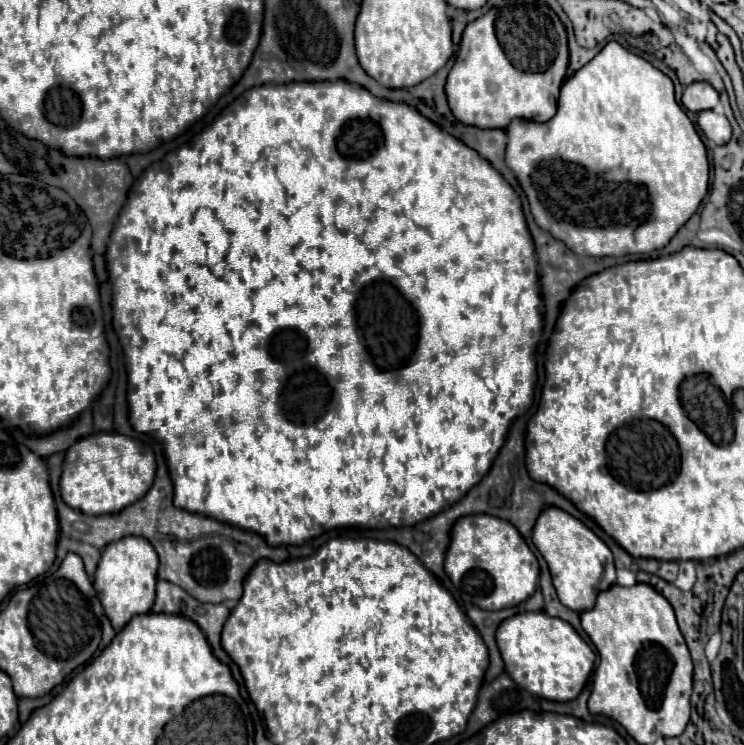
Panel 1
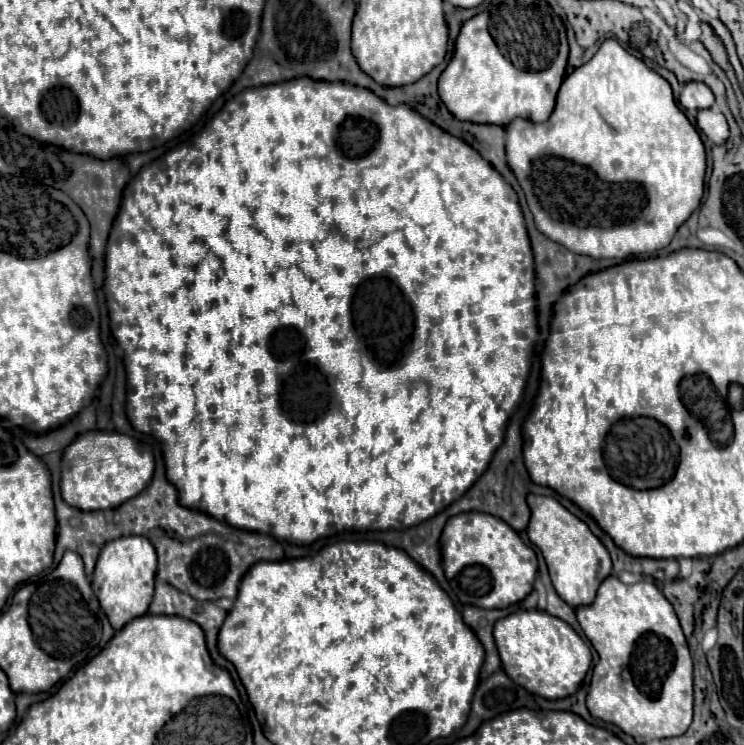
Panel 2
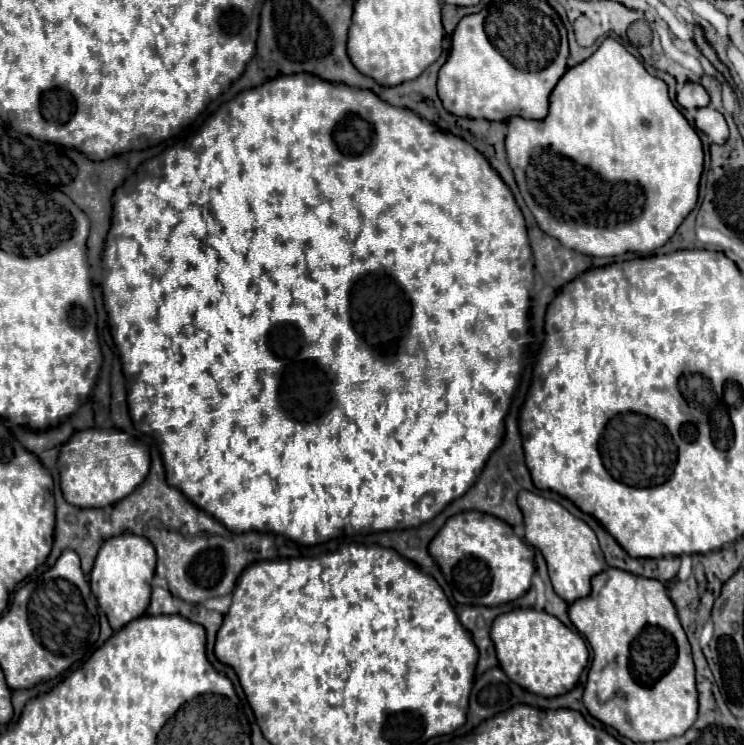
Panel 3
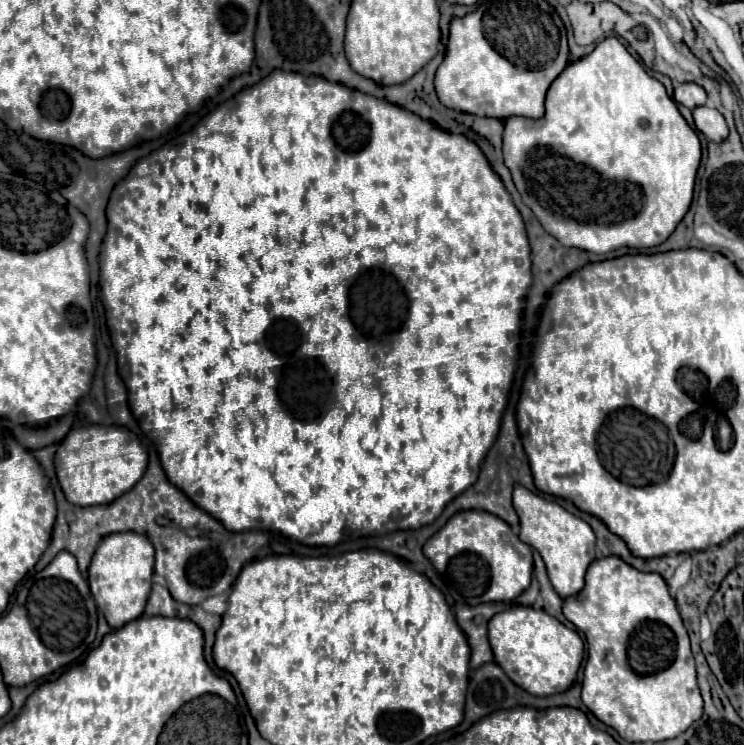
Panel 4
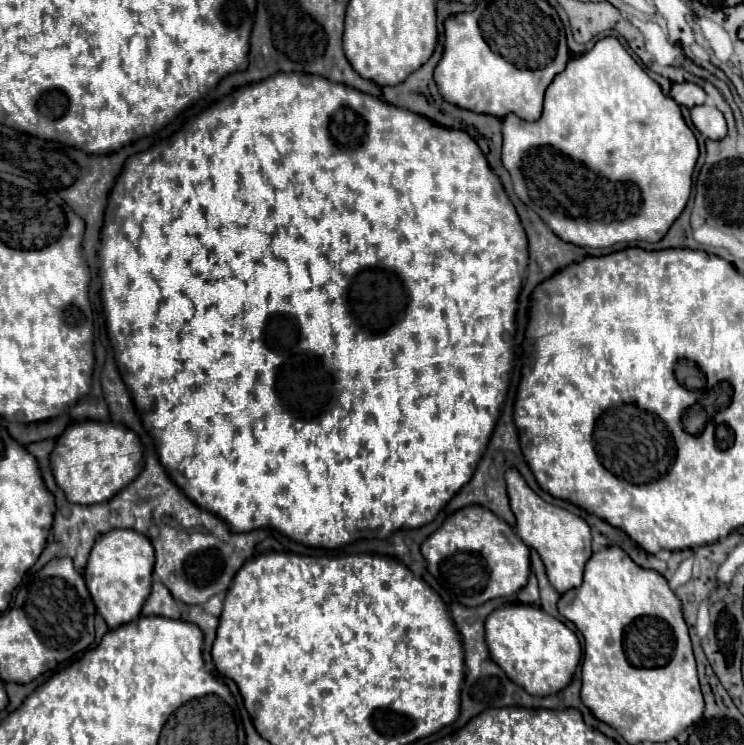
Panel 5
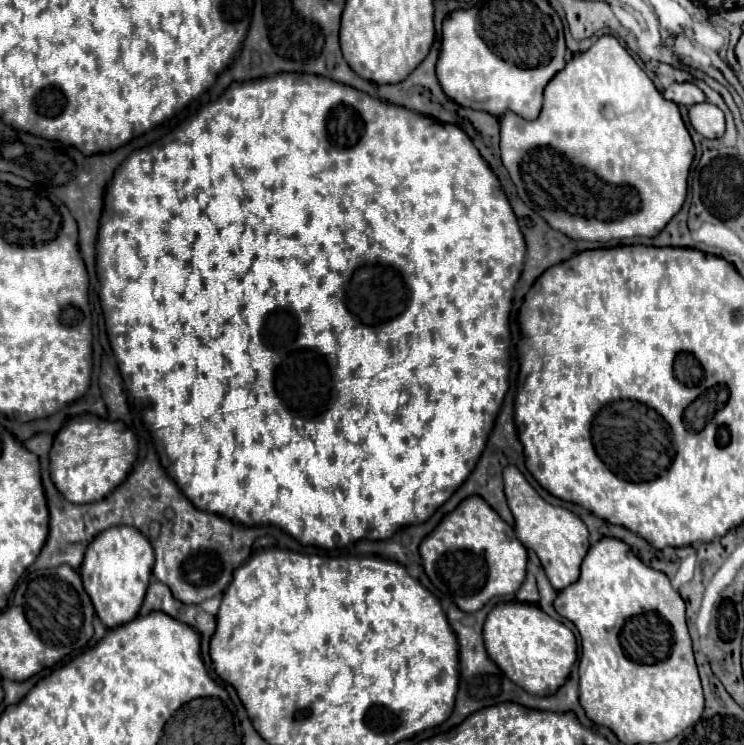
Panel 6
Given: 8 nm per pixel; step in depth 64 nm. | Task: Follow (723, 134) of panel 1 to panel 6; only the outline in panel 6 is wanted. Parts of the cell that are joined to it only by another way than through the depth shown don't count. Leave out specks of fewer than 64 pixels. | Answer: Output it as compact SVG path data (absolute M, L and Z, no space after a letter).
M702 102L702 104L694 104L690 108L690 124L694 126L694 130L698 134L702 134L704 138L720 138L724 134L724 114L718 106Z

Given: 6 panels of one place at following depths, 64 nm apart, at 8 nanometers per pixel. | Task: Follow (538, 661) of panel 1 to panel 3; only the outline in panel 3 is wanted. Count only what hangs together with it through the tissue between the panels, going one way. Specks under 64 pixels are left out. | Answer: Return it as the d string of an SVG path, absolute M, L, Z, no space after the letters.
M518 608L500 614L492 624L490 636L496 646L500 668L506 672L506 676L538 696L552 698L570 692L588 666L590 654L582 636L544 610Z

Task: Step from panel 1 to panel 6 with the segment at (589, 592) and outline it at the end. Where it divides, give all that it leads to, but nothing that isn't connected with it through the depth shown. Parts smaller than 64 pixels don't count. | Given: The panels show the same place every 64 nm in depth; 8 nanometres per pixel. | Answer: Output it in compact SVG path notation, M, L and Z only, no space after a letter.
M516 466L504 468L504 486L510 510L516 518L516 536L526 548L532 548L538 554L550 584L556 590L564 590L566 586L574 584L580 578L580 564L590 548L590 534L586 524L570 510L552 506L546 500L542 500L540 494L526 482L526 478L518 472Z

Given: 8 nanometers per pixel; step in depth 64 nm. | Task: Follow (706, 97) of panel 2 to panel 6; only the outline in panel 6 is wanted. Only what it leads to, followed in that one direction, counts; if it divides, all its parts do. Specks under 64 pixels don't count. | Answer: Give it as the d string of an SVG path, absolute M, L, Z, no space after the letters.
M672 82L666 90L664 90L664 98L666 100L672 100L676 104L684 104L684 106L694 106L698 102L704 102L706 96L704 92L690 84L690 82L684 82L684 84L678 84L678 82Z

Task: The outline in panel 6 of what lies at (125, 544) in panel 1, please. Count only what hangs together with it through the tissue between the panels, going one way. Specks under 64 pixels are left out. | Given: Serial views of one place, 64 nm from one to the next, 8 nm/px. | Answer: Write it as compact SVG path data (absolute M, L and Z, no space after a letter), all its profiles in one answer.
M112 526L100 532L90 542L80 574L98 618L108 628L116 628L136 618L140 604L146 596L152 566L154 566L152 544L134 526Z

